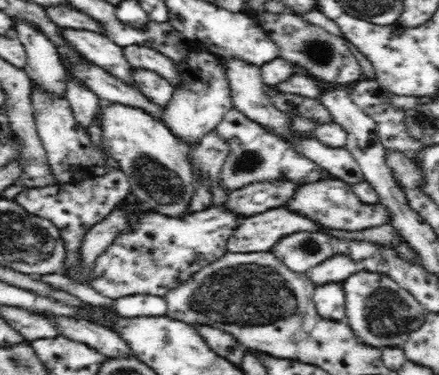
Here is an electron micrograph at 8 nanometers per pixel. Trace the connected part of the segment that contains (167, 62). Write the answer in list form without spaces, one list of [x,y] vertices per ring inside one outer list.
[[[143,44],[123,46],[121,49],[123,49],[125,58],[133,68],[156,72],[174,87],[181,85],[181,73],[177,69],[177,65],[164,54]]]

